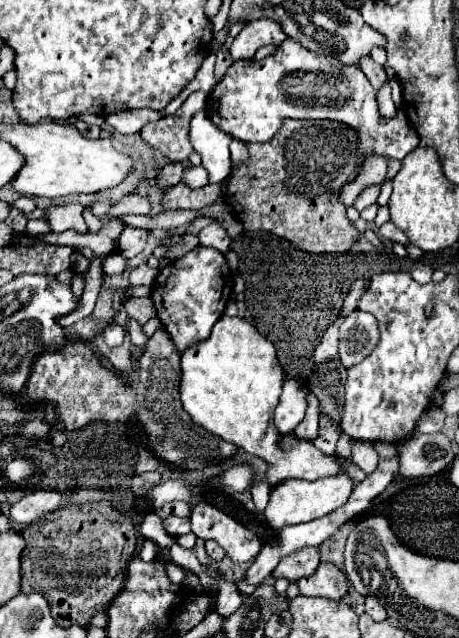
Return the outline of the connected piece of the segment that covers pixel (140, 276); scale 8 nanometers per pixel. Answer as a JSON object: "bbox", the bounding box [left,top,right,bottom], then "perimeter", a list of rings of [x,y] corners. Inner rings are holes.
{"bbox":[129,262,159,286],"perimeter":[[[141,262],[137,268],[133,268],[133,272],[131,272],[131,280],[129,280],[129,282],[131,282],[133,286],[137,286],[137,284],[147,284],[147,286],[151,286],[157,274],[159,274],[159,270],[149,268],[147,262]]]}

